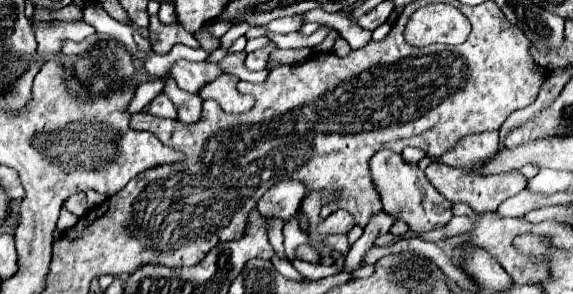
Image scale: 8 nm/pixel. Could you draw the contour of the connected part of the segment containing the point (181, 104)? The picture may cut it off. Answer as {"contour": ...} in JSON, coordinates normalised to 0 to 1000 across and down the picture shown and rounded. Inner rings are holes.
{"contour":[[[291,276],[288,296],[288,323],[305,350],[305,364],[312,371],[312,405],[319,418],[344,418],[351,405],[351,378],[354,378],[354,344],[344,323],[333,323],[326,310],[316,310],[312,296],[305,296],[305,276]]]}

